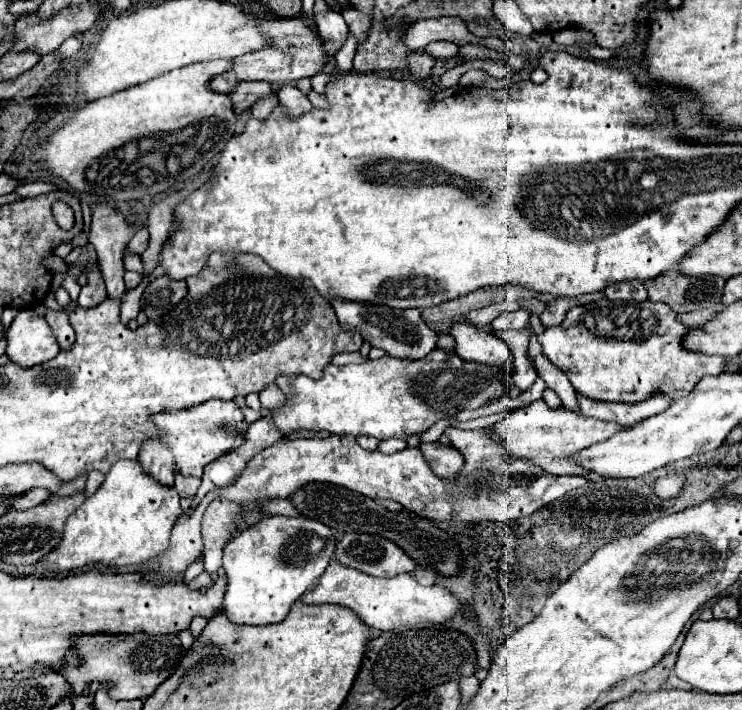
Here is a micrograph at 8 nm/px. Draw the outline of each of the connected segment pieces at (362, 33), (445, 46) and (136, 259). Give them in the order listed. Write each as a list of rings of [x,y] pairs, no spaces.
[[[344,10],[342,12],[346,24],[350,26],[350,32],[356,36],[356,42],[362,44],[368,36],[368,30],[372,26],[372,20],[370,20],[370,14],[366,12],[360,12],[360,10]]]
[[[432,42],[430,46],[422,48],[422,52],[428,54],[428,56],[432,56],[432,58],[446,60],[446,58],[452,58],[452,56],[458,54],[458,46],[450,44],[450,42]]]
[[[124,252],[124,268],[126,270],[132,270],[132,272],[138,272],[138,274],[144,274],[144,266],[142,266],[142,260],[138,254],[132,254],[132,252]]]

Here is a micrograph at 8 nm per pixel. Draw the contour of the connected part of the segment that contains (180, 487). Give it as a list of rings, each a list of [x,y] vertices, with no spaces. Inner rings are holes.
[[[176,474],[176,490],[180,494],[180,498],[192,498],[196,494],[200,486],[200,478],[186,478],[186,476],[180,476]]]

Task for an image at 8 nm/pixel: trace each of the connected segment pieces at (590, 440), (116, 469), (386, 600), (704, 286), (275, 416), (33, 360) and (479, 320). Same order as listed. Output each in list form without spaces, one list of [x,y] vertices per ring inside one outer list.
[[[536,400],[532,404],[526,404],[514,412],[510,412],[502,422],[494,424],[488,428],[490,440],[502,444],[508,452],[510,458],[514,460],[528,460],[534,466],[538,466],[542,472],[550,474],[564,474],[564,470],[558,466],[564,462],[564,458],[580,452],[582,448],[602,442],[614,432],[624,430],[624,426],[612,424],[612,422],[602,422],[596,418],[582,418],[576,412],[568,412],[566,408],[552,410],[546,406],[544,400]]]
[[[138,460],[112,464],[100,488],[72,512],[64,524],[60,544],[38,564],[44,570],[72,572],[86,568],[108,568],[112,572],[156,558],[168,546],[168,536],[180,514],[180,498],[174,488],[164,488],[144,476]]]
[[[336,558],[330,560],[318,584],[300,598],[304,604],[340,604],[354,610],[368,626],[378,630],[394,630],[400,626],[414,626],[420,622],[442,624],[454,614],[470,614],[458,600],[442,586],[422,586],[410,574],[394,578],[374,578],[356,568],[342,566]]]
[[[674,270],[646,280],[648,298],[652,302],[664,302],[674,312],[692,312],[710,308],[720,302],[724,278],[716,276],[686,276]]]
[[[432,350],[424,360],[406,360],[394,356],[382,356],[378,360],[366,360],[364,364],[348,364],[348,366],[332,366],[324,368],[324,376],[320,380],[312,380],[308,376],[294,376],[290,380],[292,394],[284,398],[284,404],[268,410],[268,418],[272,420],[278,432],[284,436],[310,430],[314,434],[328,432],[330,436],[374,436],[378,440],[402,438],[420,434],[428,430],[434,422],[442,418],[450,418],[462,410],[474,410],[488,404],[496,396],[504,396],[508,388],[500,388],[500,380],[488,372],[488,368],[476,368],[476,364],[468,364],[460,360],[456,354]]]
[[[34,310],[18,312],[18,316],[10,324],[10,330],[6,332],[6,338],[6,354],[12,362],[22,364],[24,368],[48,362],[60,352],[52,328]]]
[[[494,302],[494,304],[488,304],[484,308],[478,308],[478,310],[470,310],[468,314],[464,314],[464,320],[468,324],[474,324],[474,326],[488,326],[500,312],[512,312],[512,310],[518,310],[520,306],[514,304],[514,302]]]

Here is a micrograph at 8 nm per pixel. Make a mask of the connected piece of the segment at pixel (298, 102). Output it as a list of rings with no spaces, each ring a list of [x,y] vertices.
[[[290,84],[278,90],[278,100],[288,108],[288,112],[292,112],[292,116],[300,116],[300,112],[312,110],[312,104],[306,98],[306,94],[302,94],[296,86]]]

